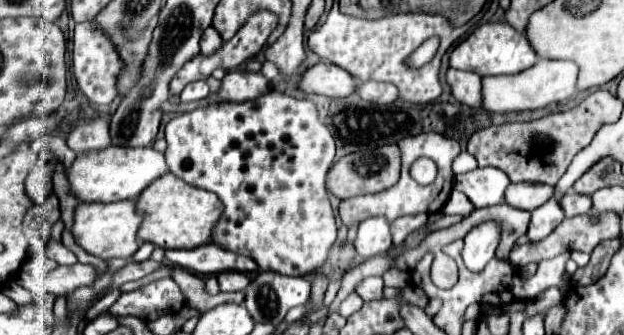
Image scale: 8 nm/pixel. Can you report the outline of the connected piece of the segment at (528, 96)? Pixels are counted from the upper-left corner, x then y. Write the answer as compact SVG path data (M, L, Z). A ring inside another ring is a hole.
M538 61L528 71L516 75L482 79L482 109L488 113L512 113L542 109L550 103L562 103L576 93L576 65L572 61Z

